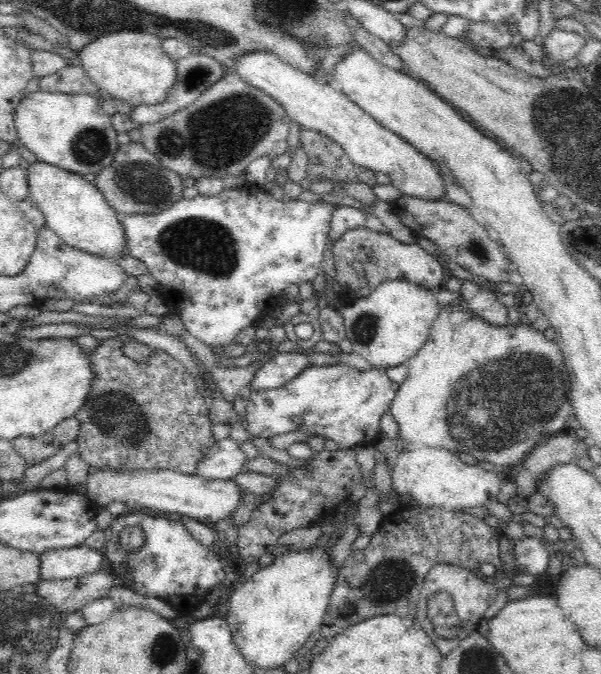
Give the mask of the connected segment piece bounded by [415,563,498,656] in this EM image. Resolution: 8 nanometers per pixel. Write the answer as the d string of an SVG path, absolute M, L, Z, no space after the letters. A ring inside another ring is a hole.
M440 563L438 566L430 569L430 572L426 575L423 587L420 589L420 598L418 599L418 614L416 614L415 620L422 626L425 632L428 632L428 636L434 640L434 645L442 656L446 656L452 649L455 649L460 645L462 638L471 636L477 631L477 625L480 620L483 619L483 615L486 609L496 600L496 594L498 594L498 588L495 585L483 582L474 571L464 569L458 565L450 565L446 563ZM437 592L448 592L454 601L454 607L456 609L457 618L463 623L462 633L456 638L444 639L440 637L427 618L428 599Z

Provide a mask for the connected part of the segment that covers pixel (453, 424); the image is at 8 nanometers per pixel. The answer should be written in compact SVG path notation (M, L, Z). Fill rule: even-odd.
M453 304L451 308L446 309L445 306L441 306L440 312L432 325L428 340L412 358L407 360L406 365L406 378L398 385L398 392L396 392L394 400L390 402L391 408L388 412L398 426L395 441L406 441L408 446L412 444L413 447L424 446L448 449L454 455L459 456L460 460L464 460L464 463L482 465L486 462L492 465L504 466L513 471L539 442L544 441L548 436L554 435L555 432L561 434L568 431L566 421L573 410L569 401L569 372L566 370L560 347L555 340L548 341L542 331L532 329L532 327L525 324L516 326L510 321L507 327L492 326L480 319L478 315L472 315L466 307Z

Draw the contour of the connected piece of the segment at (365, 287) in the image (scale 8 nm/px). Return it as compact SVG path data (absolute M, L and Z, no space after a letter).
M366 227L346 230L340 238L334 240L333 260L337 276L336 284L342 289L342 296L364 298L376 286L388 280L402 280L424 288L434 290L448 277L433 255L426 253L416 242L401 243L388 232L380 233Z

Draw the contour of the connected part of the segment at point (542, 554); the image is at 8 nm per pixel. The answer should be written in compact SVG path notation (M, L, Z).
M522 537L515 540L515 566L519 572L530 575L544 575L550 561L550 549L543 538Z

